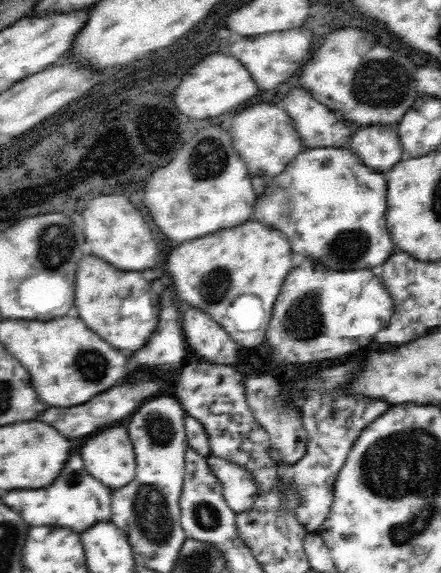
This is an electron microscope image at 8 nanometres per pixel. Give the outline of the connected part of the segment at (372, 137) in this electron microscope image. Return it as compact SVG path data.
M367 124L353 134L347 146L367 166L383 173L406 157L397 124Z

